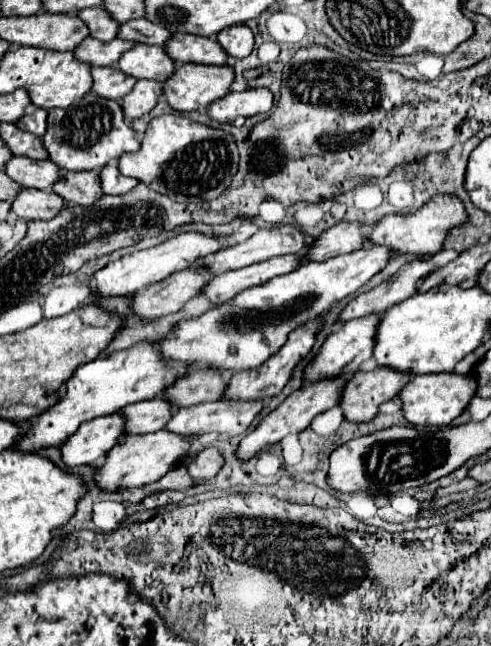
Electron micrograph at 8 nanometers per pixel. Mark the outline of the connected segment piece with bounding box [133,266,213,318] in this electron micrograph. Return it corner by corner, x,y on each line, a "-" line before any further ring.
193,266
171,274
169,278
139,290
133,298
133,312
143,318
159,318
179,312
187,300
199,296
199,290
213,278
207,266

